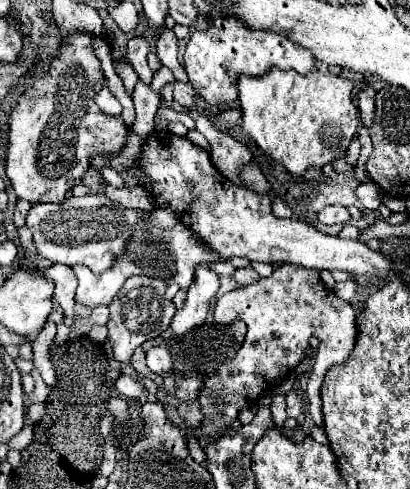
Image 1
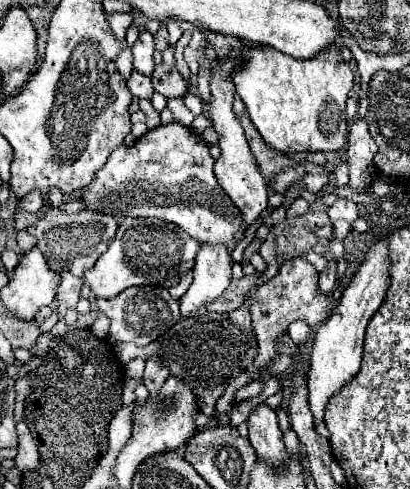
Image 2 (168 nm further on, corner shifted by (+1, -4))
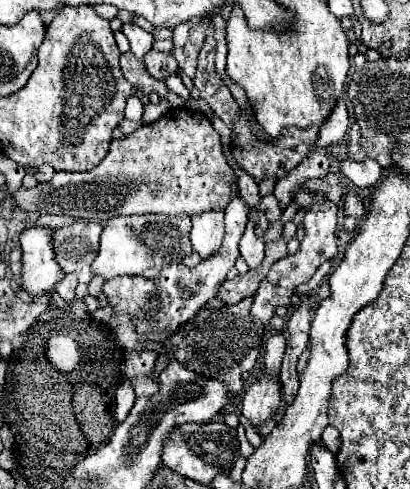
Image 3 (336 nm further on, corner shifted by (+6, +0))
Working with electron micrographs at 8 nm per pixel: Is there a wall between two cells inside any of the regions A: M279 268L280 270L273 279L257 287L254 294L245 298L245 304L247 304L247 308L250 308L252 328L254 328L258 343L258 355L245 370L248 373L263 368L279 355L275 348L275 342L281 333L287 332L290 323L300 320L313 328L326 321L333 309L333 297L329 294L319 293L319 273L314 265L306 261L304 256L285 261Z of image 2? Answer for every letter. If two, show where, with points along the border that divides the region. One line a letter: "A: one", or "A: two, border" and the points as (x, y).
A: one

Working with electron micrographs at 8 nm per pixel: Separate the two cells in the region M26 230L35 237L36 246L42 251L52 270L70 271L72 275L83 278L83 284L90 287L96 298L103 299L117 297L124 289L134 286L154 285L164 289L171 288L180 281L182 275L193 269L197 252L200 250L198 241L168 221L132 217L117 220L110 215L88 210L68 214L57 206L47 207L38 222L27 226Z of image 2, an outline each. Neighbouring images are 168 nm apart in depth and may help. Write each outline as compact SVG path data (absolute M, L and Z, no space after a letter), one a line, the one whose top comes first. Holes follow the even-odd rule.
M47 207L38 222L27 226L26 230L36 240L51 269L56 272L70 271L72 275L83 278L86 269L91 269L98 257L105 253L116 236L119 220L97 211L81 210L77 213L62 212L59 207Z
M126 217L119 220L114 240L98 257L91 269L83 274L83 284L90 287L96 298L112 299L128 287L154 285L171 288L182 275L191 271L200 244L177 225L155 218Z

